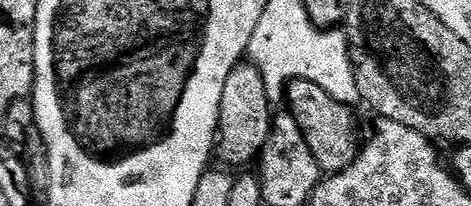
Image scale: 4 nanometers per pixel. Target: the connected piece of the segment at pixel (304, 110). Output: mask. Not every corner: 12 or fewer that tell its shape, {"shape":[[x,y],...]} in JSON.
{"shape":[[287,85],[288,112],[322,174],[351,160],[348,104],[323,86]]}

